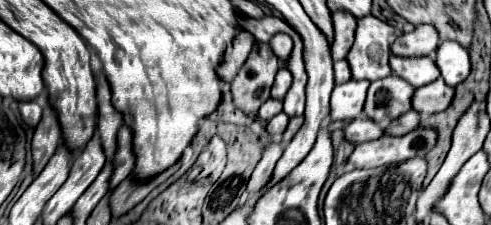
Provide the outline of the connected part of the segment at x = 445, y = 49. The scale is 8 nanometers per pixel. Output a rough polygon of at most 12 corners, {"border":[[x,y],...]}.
{"border":[[441,42],[435,64],[447,86],[471,70],[469,54],[457,42]]}

